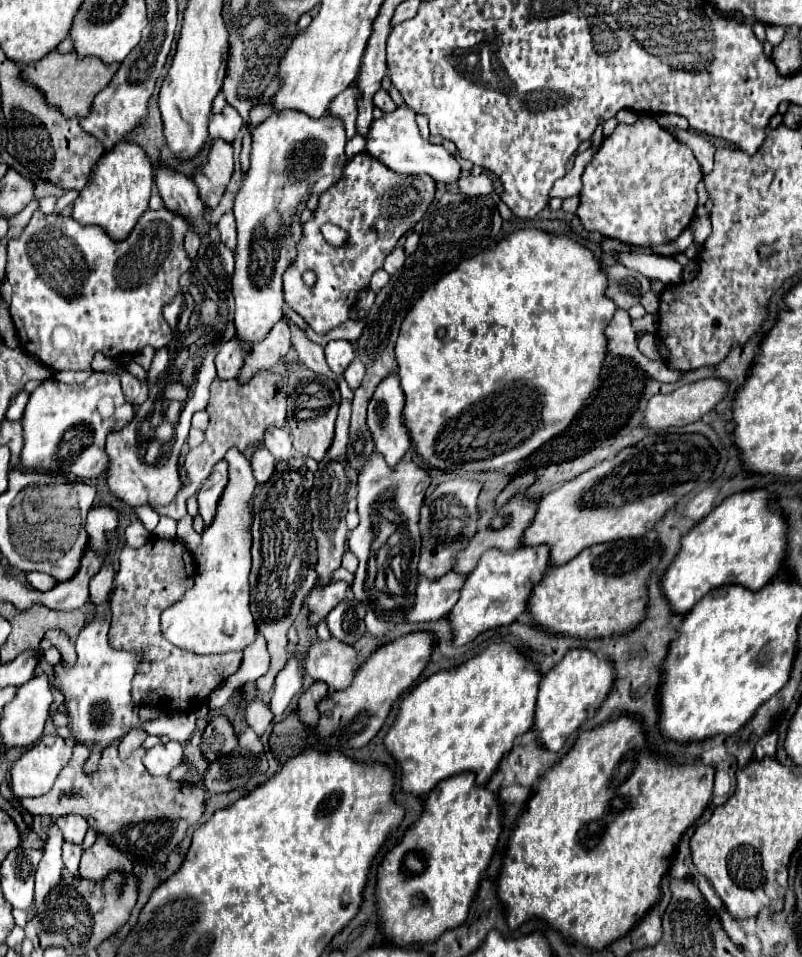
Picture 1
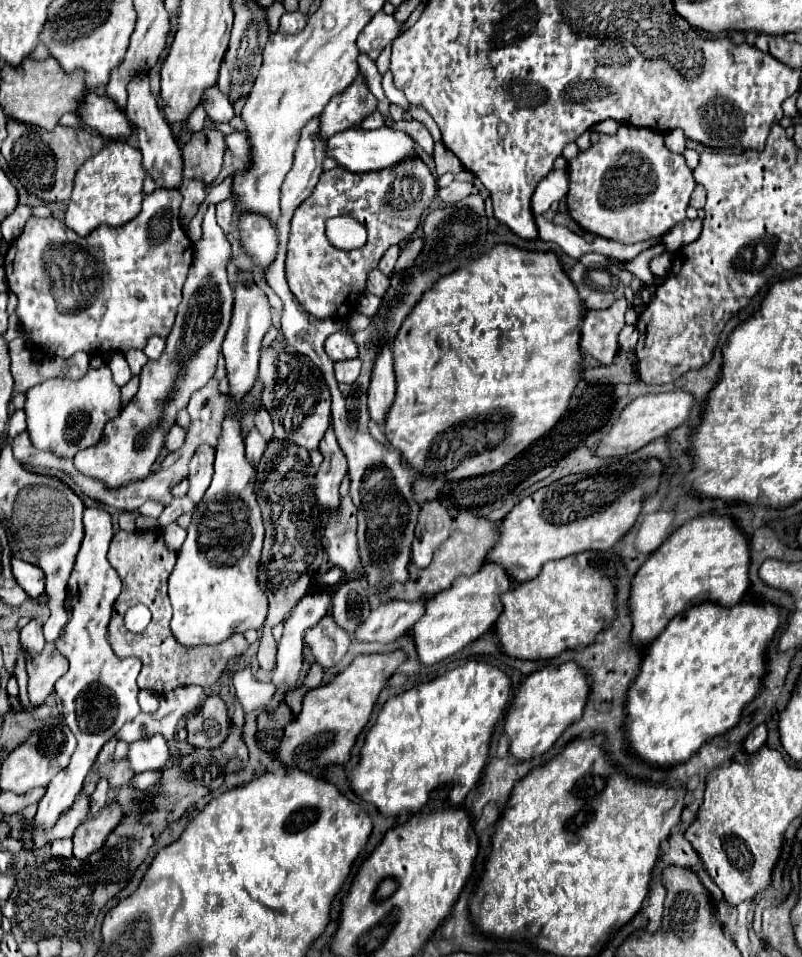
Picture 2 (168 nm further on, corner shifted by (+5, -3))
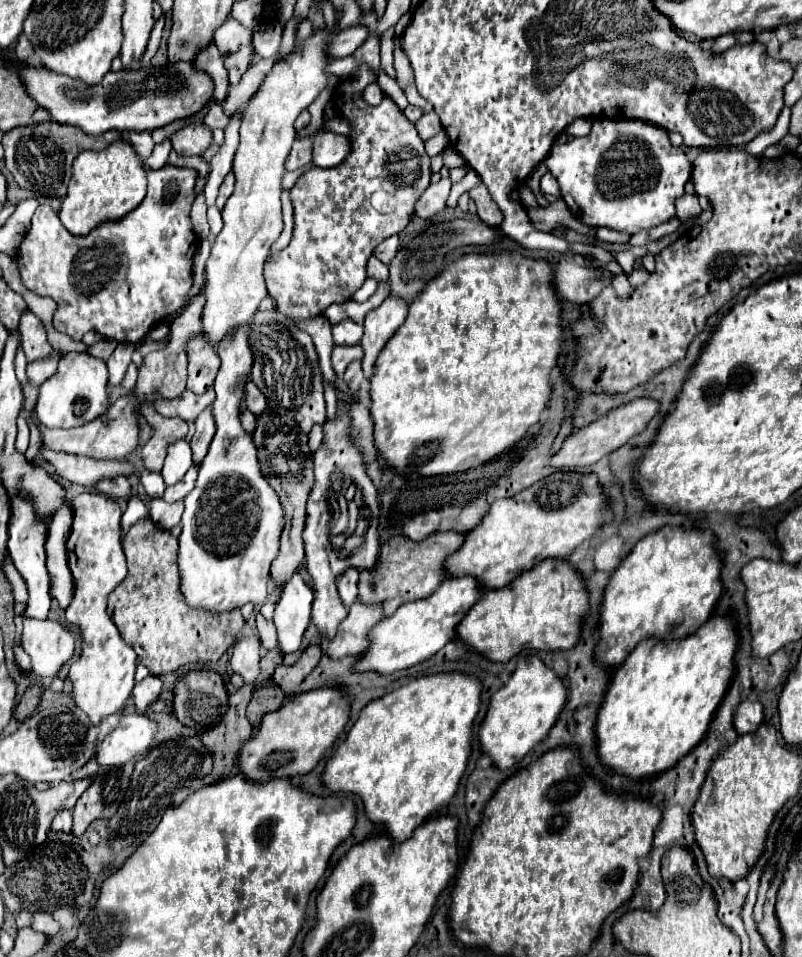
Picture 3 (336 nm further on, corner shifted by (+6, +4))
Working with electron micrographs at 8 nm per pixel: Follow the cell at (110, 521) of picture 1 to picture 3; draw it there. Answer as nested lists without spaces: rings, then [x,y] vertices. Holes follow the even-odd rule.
[[[86,492],[72,500],[72,534],[66,542],[68,566],[74,576],[74,598],[64,610],[70,624],[78,626],[80,632],[80,656],[70,664],[68,678],[72,682],[72,700],[94,726],[106,716],[120,712],[134,688],[136,652],[124,644],[118,628],[106,612],[108,594],[126,576],[126,558],[120,546],[120,508],[116,500]]]

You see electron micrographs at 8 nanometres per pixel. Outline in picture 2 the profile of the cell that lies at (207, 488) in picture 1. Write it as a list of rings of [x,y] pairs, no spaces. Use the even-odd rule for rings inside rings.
[[[199,445],[191,463],[189,463],[189,497],[195,501],[195,505],[203,499],[203,493],[207,491],[207,485],[211,483],[213,473],[213,461],[215,461],[215,449],[211,445]]]

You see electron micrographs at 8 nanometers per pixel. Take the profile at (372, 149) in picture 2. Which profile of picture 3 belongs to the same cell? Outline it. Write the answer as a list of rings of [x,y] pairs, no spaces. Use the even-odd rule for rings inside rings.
[[[318,134],[312,146],[312,160],[320,168],[332,168],[344,162],[344,158],[350,154],[350,138],[344,134]]]

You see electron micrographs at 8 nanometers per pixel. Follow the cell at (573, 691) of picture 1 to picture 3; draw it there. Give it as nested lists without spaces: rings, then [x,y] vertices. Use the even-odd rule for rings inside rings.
[[[538,656],[522,658],[508,680],[490,700],[486,718],[480,726],[480,744],[482,750],[494,760],[494,766],[508,770],[518,764],[538,742],[546,738],[562,706],[566,704],[566,684],[564,680],[546,666]]]

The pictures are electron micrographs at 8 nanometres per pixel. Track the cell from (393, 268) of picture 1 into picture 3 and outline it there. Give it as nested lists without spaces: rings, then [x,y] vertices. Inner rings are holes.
[[[390,236],[390,238],[382,240],[382,242],[374,248],[374,256],[376,256],[380,262],[388,264],[388,262],[394,258],[394,254],[396,254],[398,248],[400,248],[400,240],[398,240],[398,236]]]

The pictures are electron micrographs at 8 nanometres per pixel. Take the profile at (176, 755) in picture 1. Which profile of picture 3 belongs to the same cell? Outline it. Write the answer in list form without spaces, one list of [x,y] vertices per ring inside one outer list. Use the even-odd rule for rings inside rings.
[[[126,714],[126,716],[122,716],[118,728],[98,746],[98,750],[96,750],[98,764],[102,764],[102,766],[124,766],[126,762],[144,758],[150,752],[156,734],[158,734],[158,724],[152,718],[148,718],[146,714]]]

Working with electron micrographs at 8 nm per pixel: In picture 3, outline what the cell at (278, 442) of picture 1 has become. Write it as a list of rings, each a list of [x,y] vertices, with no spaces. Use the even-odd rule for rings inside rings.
[[[248,382],[248,384],[246,384],[246,398],[244,398],[244,402],[246,402],[246,408],[248,408],[254,416],[260,416],[260,414],[266,410],[266,398],[264,398],[264,394],[256,388],[254,382]]]

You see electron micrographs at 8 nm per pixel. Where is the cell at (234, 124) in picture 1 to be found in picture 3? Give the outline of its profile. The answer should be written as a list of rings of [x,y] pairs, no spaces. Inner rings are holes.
[[[210,44],[208,50],[200,52],[194,66],[198,66],[198,70],[210,74],[212,82],[214,82],[214,94],[212,94],[212,102],[214,104],[220,104],[226,100],[226,92],[228,92],[228,72],[224,68],[224,62],[222,62],[222,54],[220,50]]]

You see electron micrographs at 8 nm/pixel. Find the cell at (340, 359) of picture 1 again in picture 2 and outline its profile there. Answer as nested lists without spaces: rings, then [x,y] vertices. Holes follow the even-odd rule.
[[[339,331],[327,337],[325,351],[333,361],[345,361],[345,359],[353,359],[359,355],[357,343],[353,341],[353,333],[349,331]]]

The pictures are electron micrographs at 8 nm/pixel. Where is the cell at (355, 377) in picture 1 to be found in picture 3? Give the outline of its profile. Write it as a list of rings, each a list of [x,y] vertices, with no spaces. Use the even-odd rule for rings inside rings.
[[[356,344],[356,346],[334,346],[334,350],[332,350],[332,368],[334,368],[334,372],[338,376],[342,376],[346,366],[350,362],[354,362],[354,360],[360,362],[362,356],[364,354],[362,354],[362,346],[360,344]]]

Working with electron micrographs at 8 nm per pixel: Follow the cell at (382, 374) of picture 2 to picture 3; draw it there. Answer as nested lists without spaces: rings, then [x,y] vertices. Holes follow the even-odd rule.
[[[386,298],[378,308],[374,308],[364,322],[364,336],[362,336],[362,348],[364,348],[364,360],[362,368],[366,378],[370,380],[374,376],[374,362],[376,356],[384,350],[386,342],[392,338],[392,334],[402,326],[404,318],[408,314],[408,306],[404,300]]]

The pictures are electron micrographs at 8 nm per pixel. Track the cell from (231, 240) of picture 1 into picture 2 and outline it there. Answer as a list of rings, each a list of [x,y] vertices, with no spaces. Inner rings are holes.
[[[231,199],[217,203],[217,223],[223,231],[229,231],[229,227],[233,225],[233,213],[235,213],[235,205]]]

